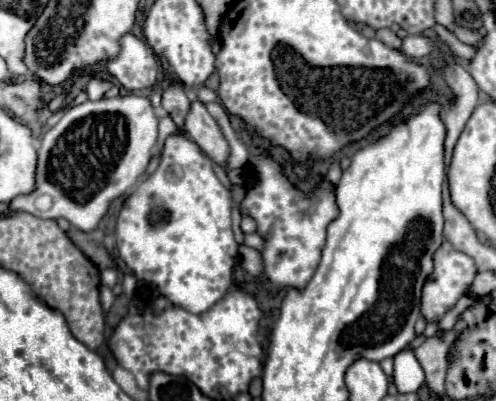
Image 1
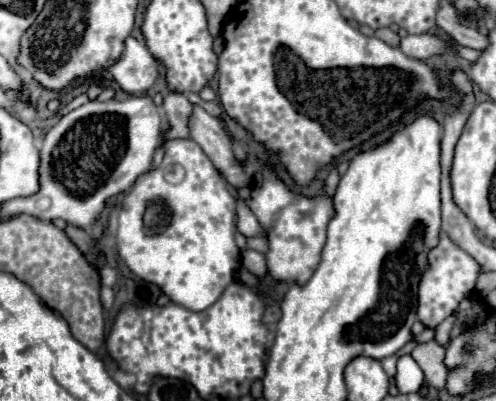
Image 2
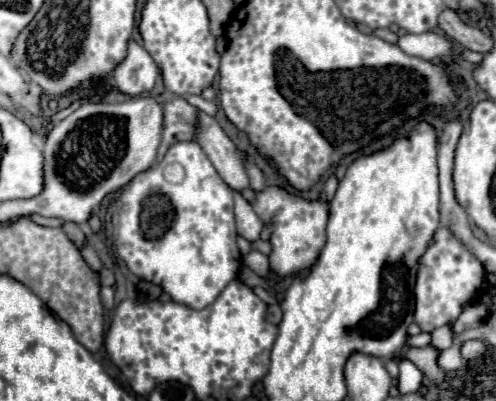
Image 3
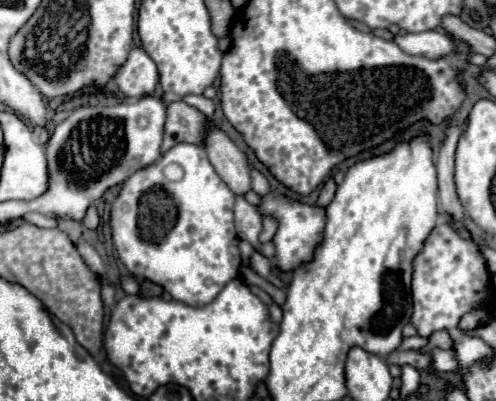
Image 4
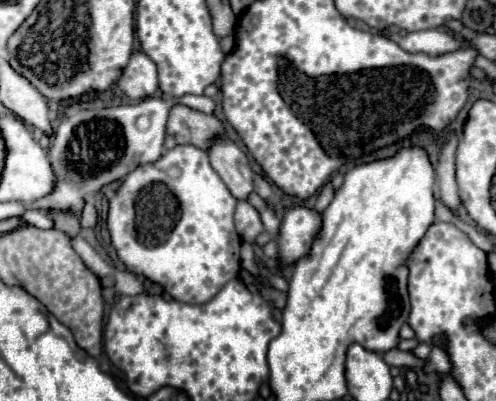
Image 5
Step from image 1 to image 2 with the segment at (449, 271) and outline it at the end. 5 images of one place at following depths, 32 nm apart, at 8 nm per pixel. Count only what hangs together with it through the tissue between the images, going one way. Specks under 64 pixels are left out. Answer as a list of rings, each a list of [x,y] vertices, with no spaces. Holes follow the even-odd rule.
[[[442,230],[440,244],[432,248],[432,252],[428,252],[428,268],[424,270],[424,276],[420,276],[418,320],[424,324],[424,328],[436,328],[448,316],[456,314],[458,304],[474,292],[478,276],[480,276],[480,264],[456,242],[452,242],[452,238]]]

